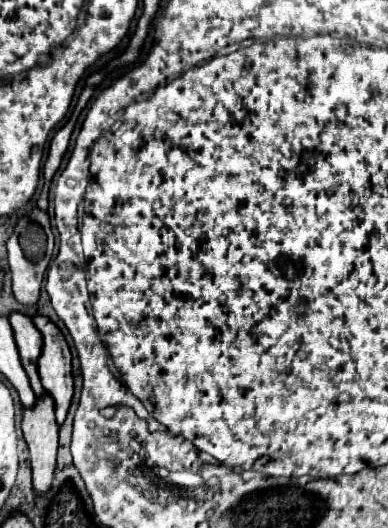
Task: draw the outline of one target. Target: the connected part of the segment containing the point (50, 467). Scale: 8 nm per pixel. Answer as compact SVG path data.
M48 394L36 400L32 410L24 410L22 432L30 448L34 494L42 496L52 488L58 450L58 424L54 418L54 402Z

